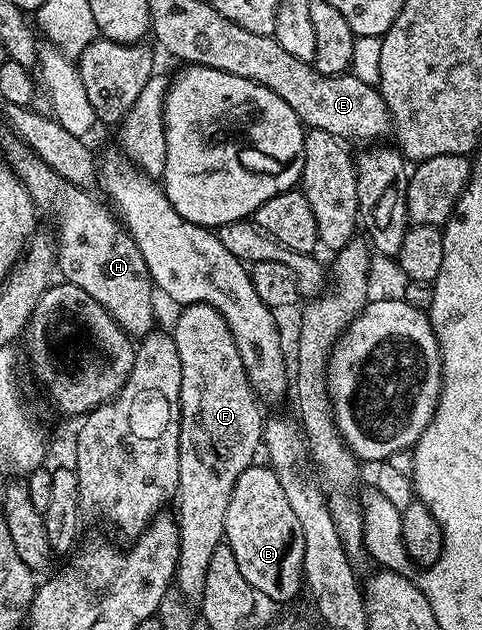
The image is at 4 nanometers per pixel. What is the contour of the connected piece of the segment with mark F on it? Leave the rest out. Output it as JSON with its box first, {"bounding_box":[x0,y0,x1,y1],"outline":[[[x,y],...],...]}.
{"bounding_box":[173,304,265,597],"outline":[[[188,304],[175,320],[173,335],[177,355],[181,358],[181,402],[179,403],[179,565],[175,570],[174,583],[184,597],[202,597],[205,590],[205,570],[209,570],[209,557],[219,544],[224,543],[223,523],[225,510],[229,510],[229,498],[237,478],[246,468],[256,463],[263,443],[265,415],[259,409],[260,397],[249,382],[237,342],[217,310],[208,304]]]}

